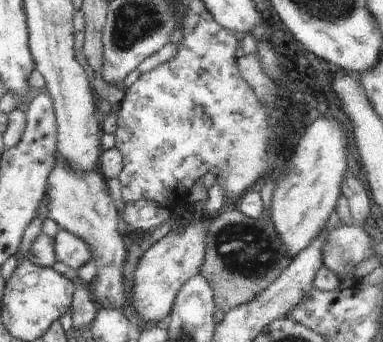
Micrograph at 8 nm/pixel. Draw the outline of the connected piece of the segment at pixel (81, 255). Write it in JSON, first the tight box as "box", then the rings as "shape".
{"box":[53,230,92,270],"shape":[[[61,230],[53,241],[56,261],[72,269],[78,270],[92,260],[92,253],[90,253],[88,245],[84,245],[84,241],[80,240],[80,237],[72,235],[70,231]]]}

